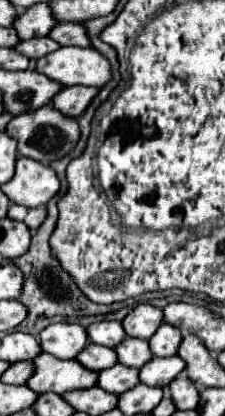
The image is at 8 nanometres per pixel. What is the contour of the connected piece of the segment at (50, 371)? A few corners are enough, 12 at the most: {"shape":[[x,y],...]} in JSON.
{"shape":[[39,353],[27,387],[35,393],[89,389],[97,373],[75,359]]}

